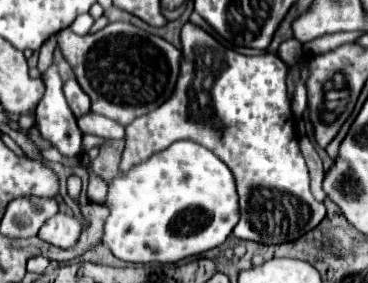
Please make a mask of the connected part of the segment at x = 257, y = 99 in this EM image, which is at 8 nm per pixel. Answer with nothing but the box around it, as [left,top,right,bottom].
[120,23,326,245]

